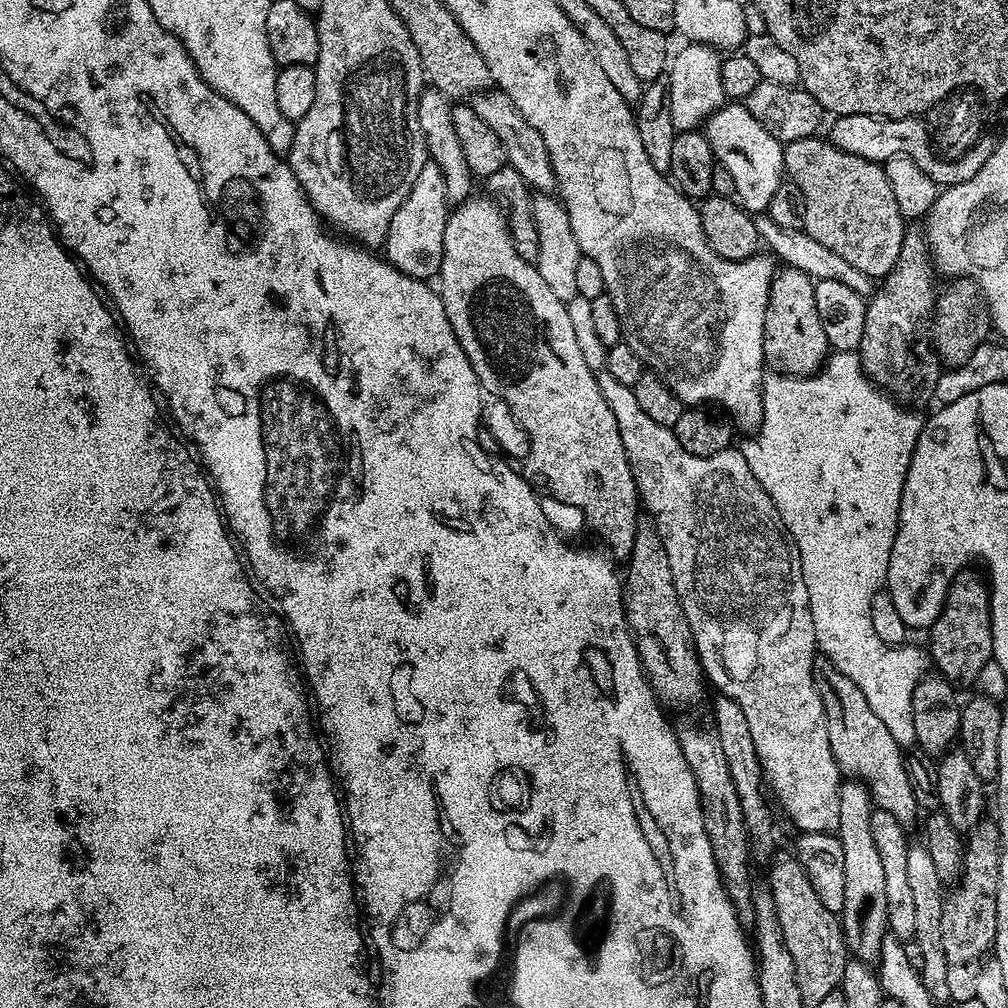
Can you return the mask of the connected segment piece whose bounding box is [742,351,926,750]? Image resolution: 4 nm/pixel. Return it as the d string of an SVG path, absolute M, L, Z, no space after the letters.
M833 351L824 367L814 376L765 375L763 389L762 410L764 411L764 420L760 427L755 429L754 436L756 436L756 440L746 441L742 445L742 451L750 470L754 474L754 478L758 478L758 482L766 490L766 494L770 494L774 506L778 506L778 514L782 514L782 522L788 527L788 532L800 552L802 578L806 582L810 614L814 618L817 649L828 657L831 664L838 666L838 670L842 670L842 674L846 674L846 678L852 679L854 686L858 686L858 690L862 690L866 702L870 702L870 710L874 710L874 714L878 714L878 718L882 718L882 722L886 726L886 730L890 730L894 742L898 742L901 749L911 749L916 744L914 718L912 717L912 695L914 694L914 686L918 686L920 679L926 675L926 668L924 668L926 652L923 647L920 647L920 649L887 644L882 642L882 638L878 638L878 634L874 634L874 622L870 622L870 587L868 588L868 584L880 586L887 581L890 550L894 546L894 534L898 530L902 486L906 482L906 470L910 470L910 458L914 454L918 434L924 429L924 420L918 413L911 412L908 409L911 407L901 406L893 397L877 388L862 370L860 357L856 352Z

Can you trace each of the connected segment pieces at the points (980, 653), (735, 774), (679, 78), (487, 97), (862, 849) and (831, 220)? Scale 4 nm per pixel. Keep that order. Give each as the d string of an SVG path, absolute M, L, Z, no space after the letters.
M960 570L947 585L944 603L927 633L927 651L930 660L936 663L935 671L944 676L953 686L960 684L975 685L980 679L982 670L992 658L992 601L990 588L985 577L976 570Z
M713 695L711 727L718 734L718 742L722 742L722 751L726 754L726 763L730 766L730 778L734 778L734 786L738 790L738 802L742 802L744 824L748 827L751 857L761 866L767 865L777 851L776 828L772 825L772 812L768 809L765 785L762 783L762 767L758 754L754 750L754 738L750 734L750 726L746 722L746 714L742 714L742 706L734 702L734 698Z
M688 42L683 46L685 48L677 56L675 53L671 57L670 67L666 72L670 94L670 118L677 132L694 132L726 102L722 90L721 57L717 49L710 47L709 44Z
M485 90L471 97L470 105L474 113L494 130L502 146L505 147L507 167L518 170L518 174L522 174L529 189L540 194L555 193L556 175L546 150L546 142L542 142L542 134L538 134L538 130L534 130L534 126L530 126L526 118L522 118L518 106L510 102L508 95L499 90Z
M845 779L838 794L840 827L838 835L842 846L842 874L846 874L846 902L842 913L844 942L857 960L879 961L884 938L889 933L888 903L886 902L886 874L882 870L882 857L870 831L872 795L868 787L858 780Z
M815 135L798 138L784 145L784 171L787 179L796 184L798 190L802 190L802 198L806 198L802 230L822 246L827 246L833 254L839 254L845 262L850 262L850 266L862 270L862 274L873 278L887 276L900 257L906 217L898 210L898 202L894 198L894 190L890 190L884 165L858 158L858 154L846 154L846 150L838 150L831 140Z

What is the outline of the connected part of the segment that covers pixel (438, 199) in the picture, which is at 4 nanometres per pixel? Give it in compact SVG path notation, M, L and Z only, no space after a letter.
M431 162L424 164L414 182L414 190L406 194L406 202L398 206L394 218L390 221L390 230L382 245L383 255L402 274L411 280L425 282L439 277L442 266L442 250L450 205L446 198L446 182L442 182L442 170Z

